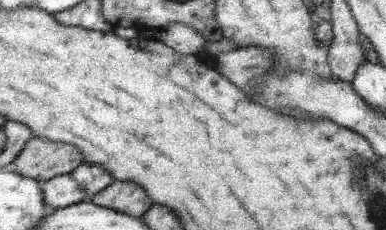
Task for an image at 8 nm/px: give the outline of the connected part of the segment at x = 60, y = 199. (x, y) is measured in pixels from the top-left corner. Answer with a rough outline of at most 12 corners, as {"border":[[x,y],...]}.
{"border":[[69,174],[47,179],[46,205],[65,208],[89,199]]}

